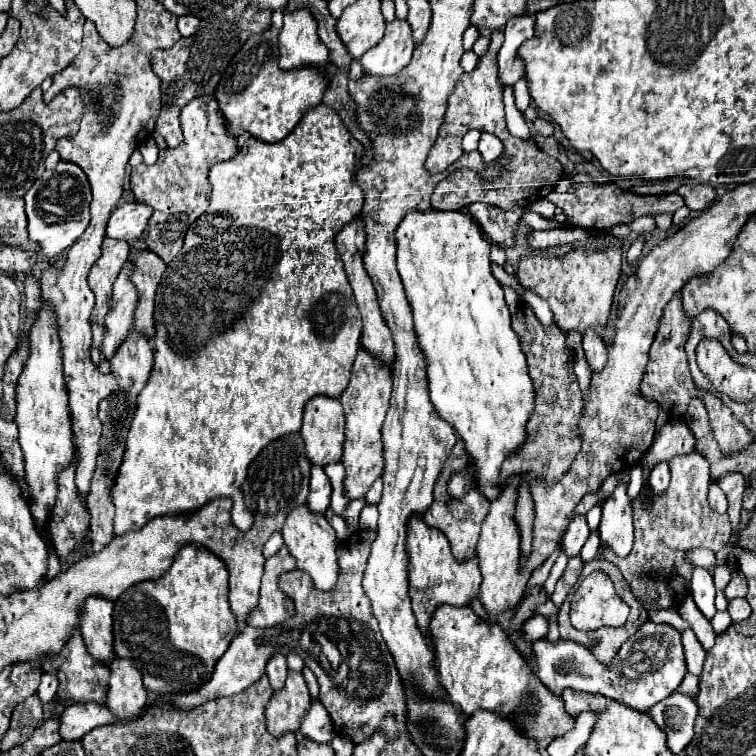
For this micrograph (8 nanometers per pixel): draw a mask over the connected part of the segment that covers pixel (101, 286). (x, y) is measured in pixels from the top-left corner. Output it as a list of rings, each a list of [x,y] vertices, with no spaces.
[[[104,237],[102,255],[88,273],[88,285],[96,295],[96,305],[94,305],[94,313],[92,313],[92,345],[94,347],[100,347],[100,343],[102,343],[104,317],[108,313],[112,285],[114,285],[114,279],[118,277],[122,265],[126,263],[128,253],[130,253],[130,245],[126,241],[114,241],[110,237]]]

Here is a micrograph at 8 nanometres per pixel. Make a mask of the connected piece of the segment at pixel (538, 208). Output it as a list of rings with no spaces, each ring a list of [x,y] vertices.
[[[540,198],[528,206],[528,209],[532,212],[538,213],[546,219],[553,219],[554,218],[554,211],[556,205],[549,202],[545,198]]]

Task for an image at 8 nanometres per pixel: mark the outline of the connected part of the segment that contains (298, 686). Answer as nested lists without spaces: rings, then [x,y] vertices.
[[[290,671],[280,691],[274,691],[266,703],[266,729],[274,737],[282,737],[284,731],[298,731],[304,713],[310,707],[310,693],[302,673]]]

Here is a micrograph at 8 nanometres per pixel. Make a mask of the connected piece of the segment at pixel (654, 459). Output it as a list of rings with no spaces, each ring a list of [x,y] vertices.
[[[672,419],[666,425],[662,425],[656,431],[656,439],[654,445],[648,449],[648,453],[642,457],[642,479],[644,479],[644,487],[642,491],[648,487],[648,473],[652,471],[652,467],[660,461],[670,461],[676,455],[684,455],[694,451],[694,435],[690,433],[688,425],[682,419]]]

